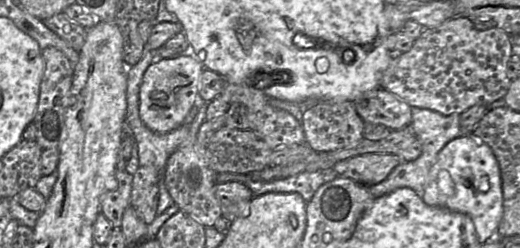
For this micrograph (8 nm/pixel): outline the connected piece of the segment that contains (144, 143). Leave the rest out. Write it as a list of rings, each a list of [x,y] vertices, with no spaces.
[[[144,46],[144,51],[141,56],[141,59],[132,67],[127,67],[126,76],[127,76],[127,87],[126,87],[126,118],[125,122],[131,128],[134,138],[135,145],[138,149],[139,156],[139,165],[140,166],[153,166],[159,172],[159,200],[157,206],[157,215],[165,212],[168,207],[174,204],[172,197],[170,196],[165,183],[164,183],[164,170],[166,167],[167,160],[169,156],[176,151],[178,148],[192,145],[197,141],[197,134],[200,129],[200,126],[206,119],[206,102],[199,102],[198,104],[198,113],[194,120],[188,124],[182,124],[175,130],[172,130],[167,133],[158,133],[147,128],[140,119],[139,116],[139,90],[140,85],[143,79],[143,75],[147,68],[154,62],[153,51],[148,50]]]

